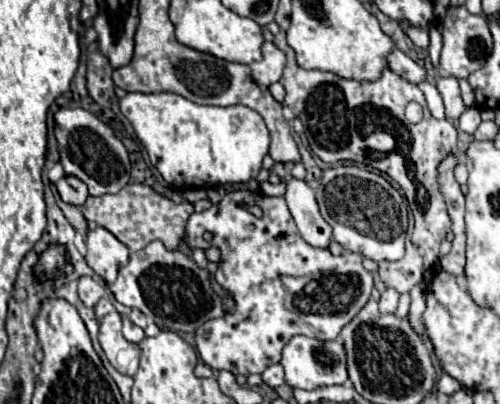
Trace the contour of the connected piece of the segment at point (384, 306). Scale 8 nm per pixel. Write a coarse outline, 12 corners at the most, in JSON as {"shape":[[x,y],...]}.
{"shape":[[386,288],[380,296],[380,312],[394,314],[400,294]]}

